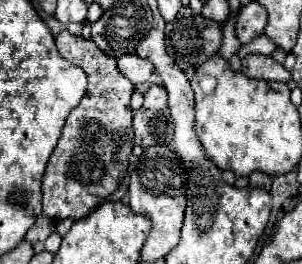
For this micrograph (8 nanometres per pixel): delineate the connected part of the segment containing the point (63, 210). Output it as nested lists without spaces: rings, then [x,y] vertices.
[[[64,30],[56,36],[56,46],[62,58],[84,70],[88,76],[88,92],[80,106],[70,112],[62,138],[44,174],[42,208],[44,216],[54,222],[64,218],[80,220],[88,216],[106,196],[110,196],[120,186],[120,180],[128,170],[128,156],[132,154],[134,146],[134,112],[130,108],[130,98],[136,90],[134,84],[116,68],[116,58],[100,54],[94,42],[84,40],[82,36],[72,36]]]

